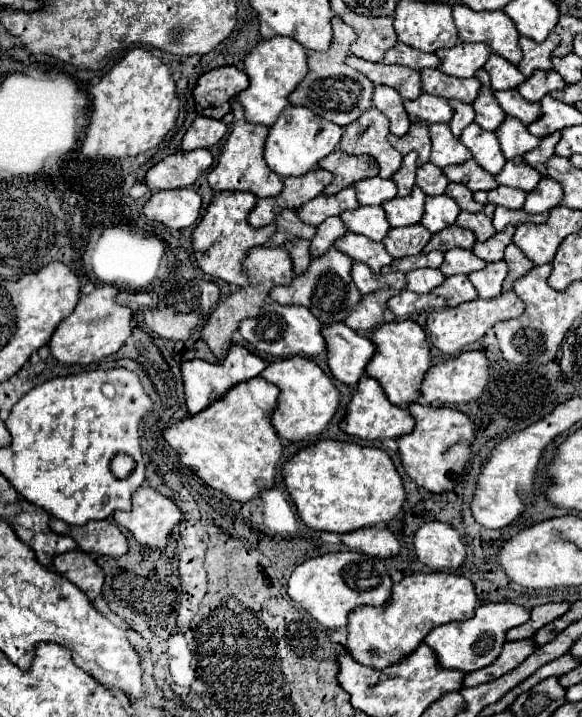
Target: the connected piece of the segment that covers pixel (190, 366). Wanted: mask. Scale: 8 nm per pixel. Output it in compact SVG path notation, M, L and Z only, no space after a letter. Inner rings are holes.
M242 345L230 347L230 351L226 353L224 361L220 361L220 363L208 363L208 361L202 361L202 359L184 361L184 363L180 365L180 369L182 369L184 397L186 397L188 413L190 413L190 415L200 413L200 411L206 409L212 401L216 401L218 397L222 397L224 391L228 391L232 385L236 385L236 383L240 383L240 381L246 381L246 379L252 379L252 377L258 377L264 367L266 367L266 363L264 363L258 355L254 355L254 353L250 353L246 347L242 347Z

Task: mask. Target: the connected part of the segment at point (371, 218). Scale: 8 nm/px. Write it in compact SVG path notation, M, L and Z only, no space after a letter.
M360 205L358 209L348 209L340 213L340 219L348 227L348 231L364 235L372 241L382 241L390 229L386 221L386 213L382 207L372 207L372 205Z

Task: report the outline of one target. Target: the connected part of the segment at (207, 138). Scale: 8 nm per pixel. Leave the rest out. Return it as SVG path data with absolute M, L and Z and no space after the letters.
M196 117L182 139L182 151L212 147L224 137L224 133L226 133L226 125L222 121L208 119L208 117Z

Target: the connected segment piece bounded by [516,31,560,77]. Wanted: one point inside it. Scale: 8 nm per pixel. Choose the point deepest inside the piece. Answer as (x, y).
(535, 55)

